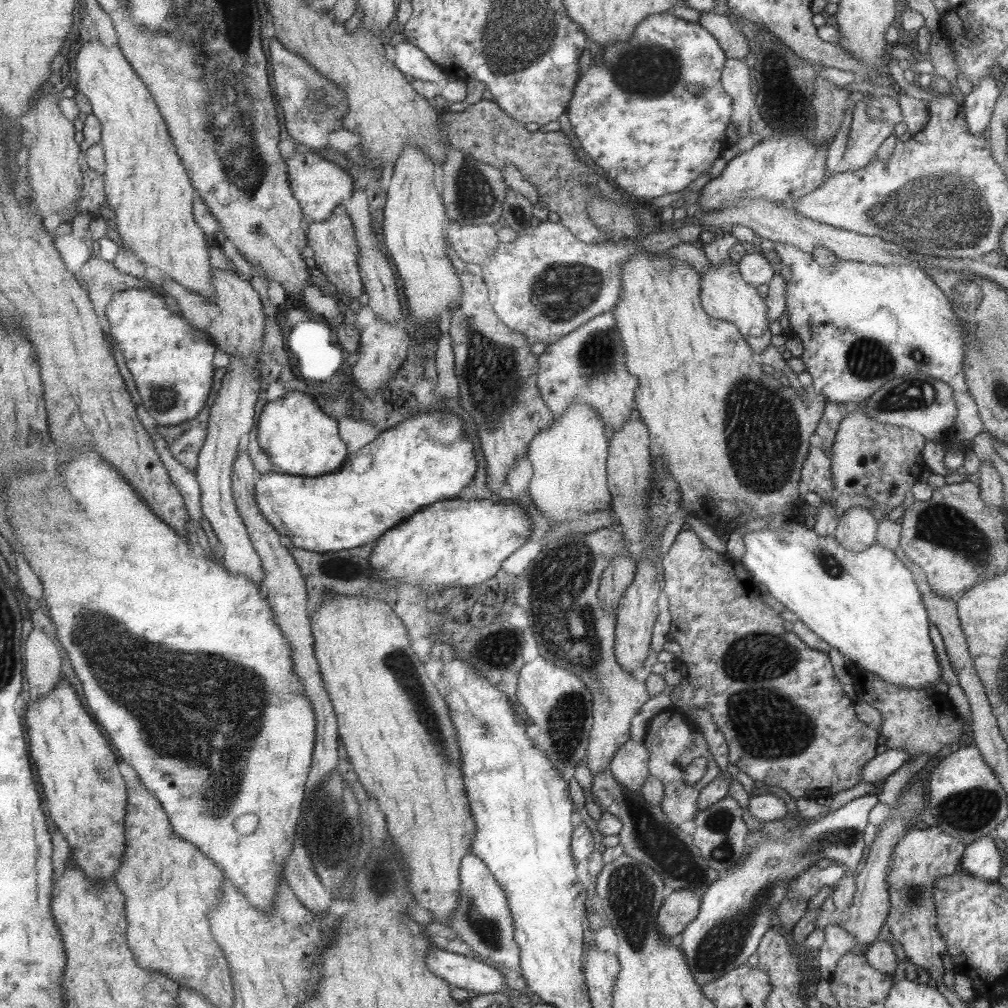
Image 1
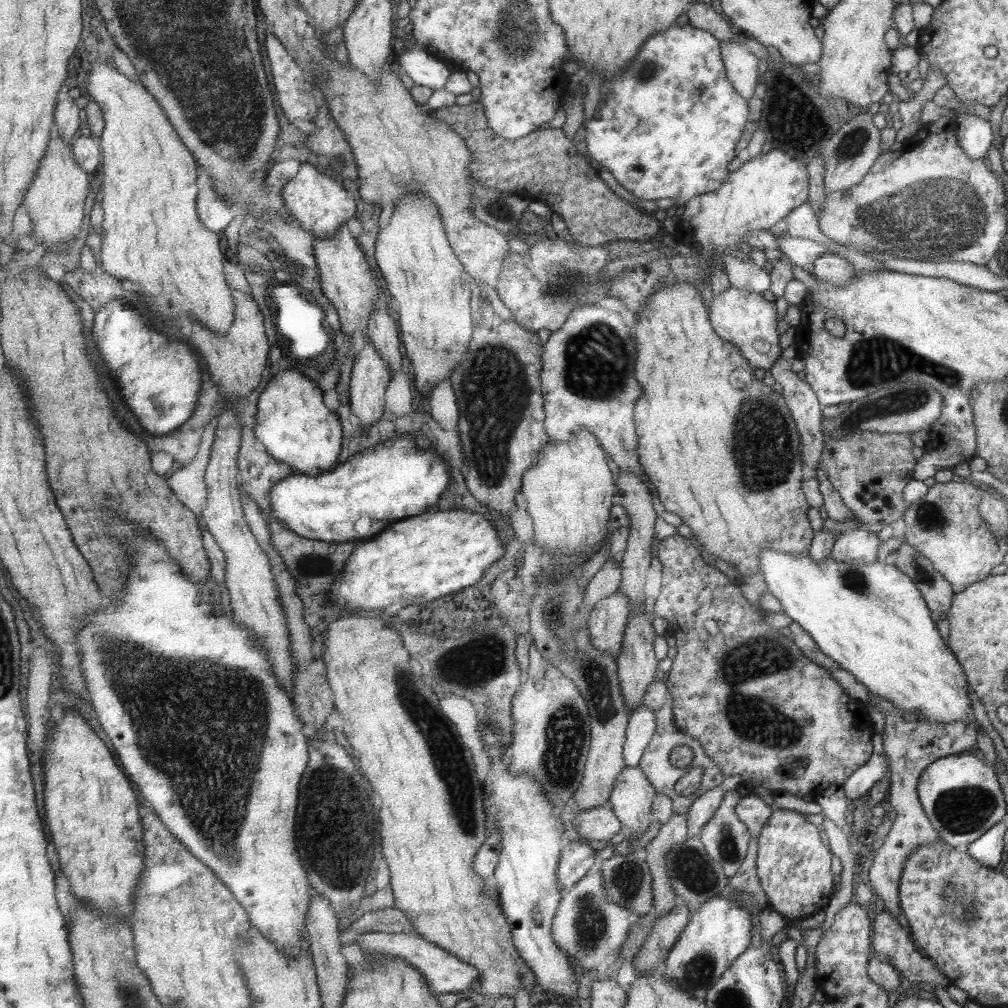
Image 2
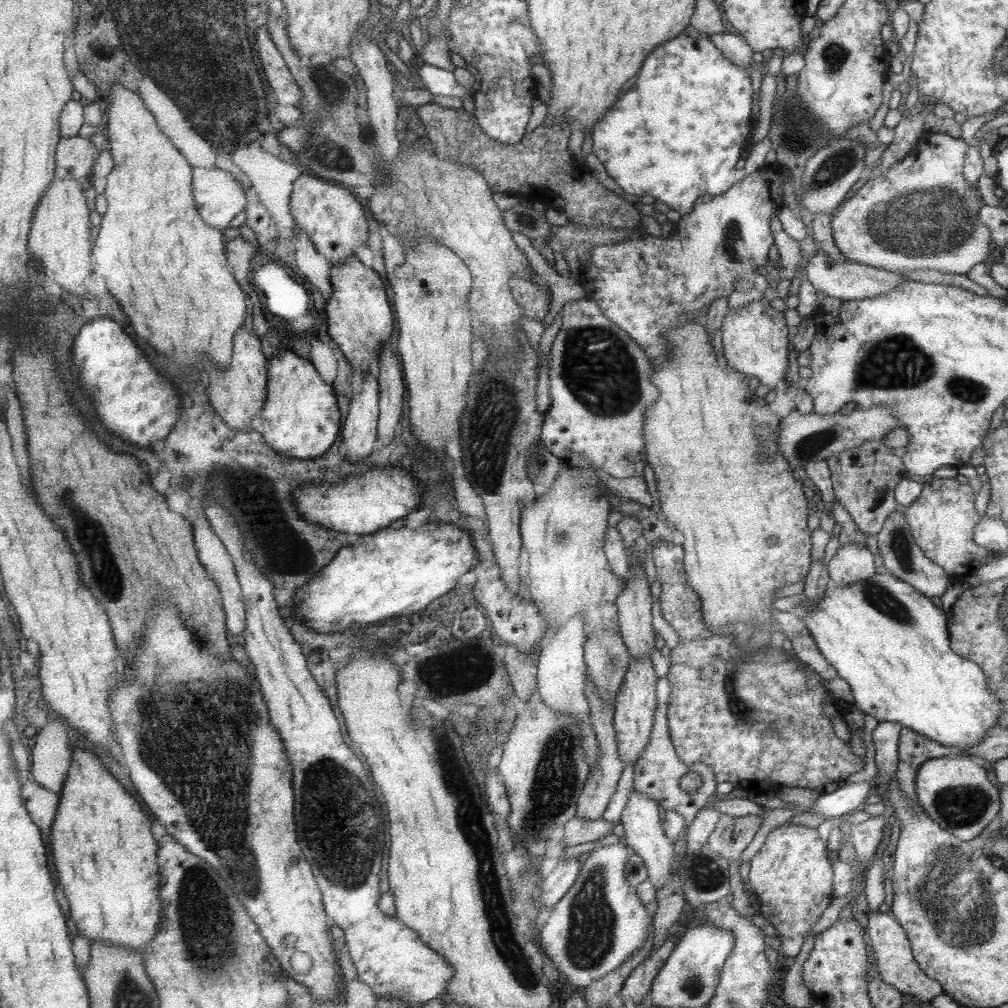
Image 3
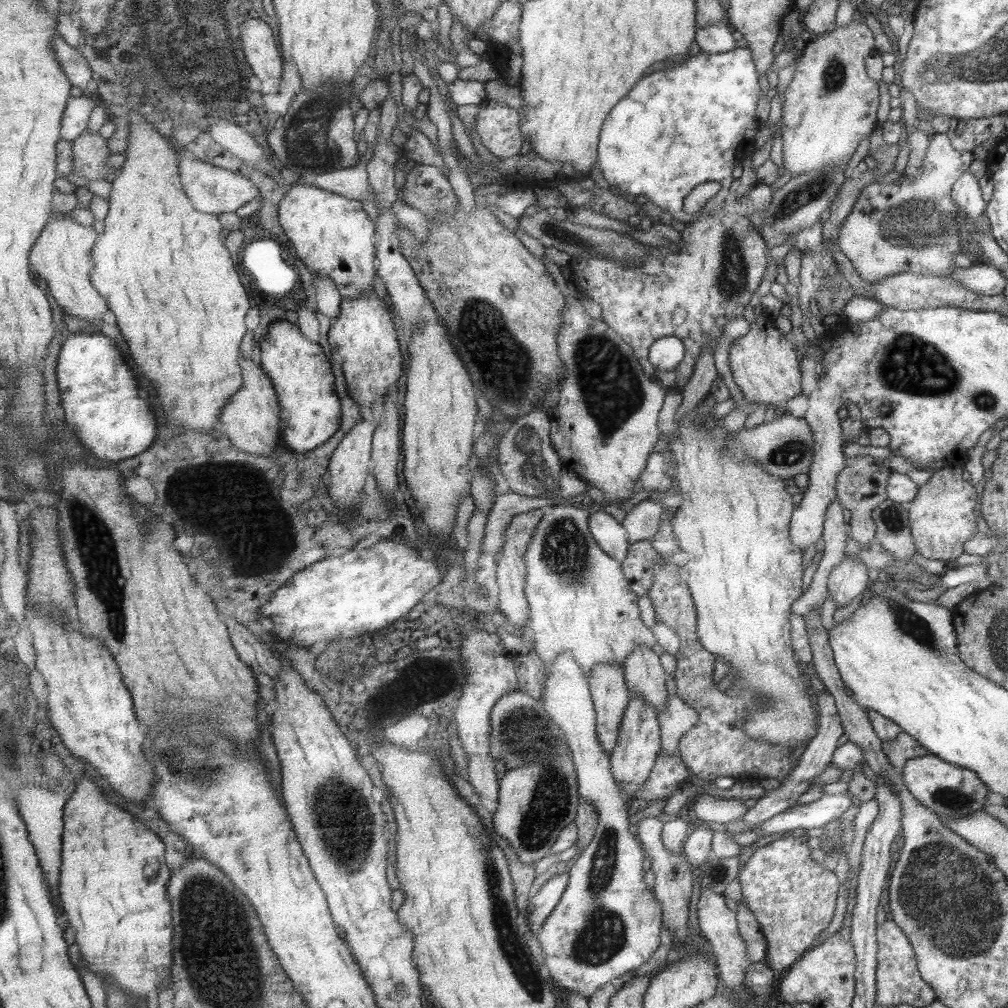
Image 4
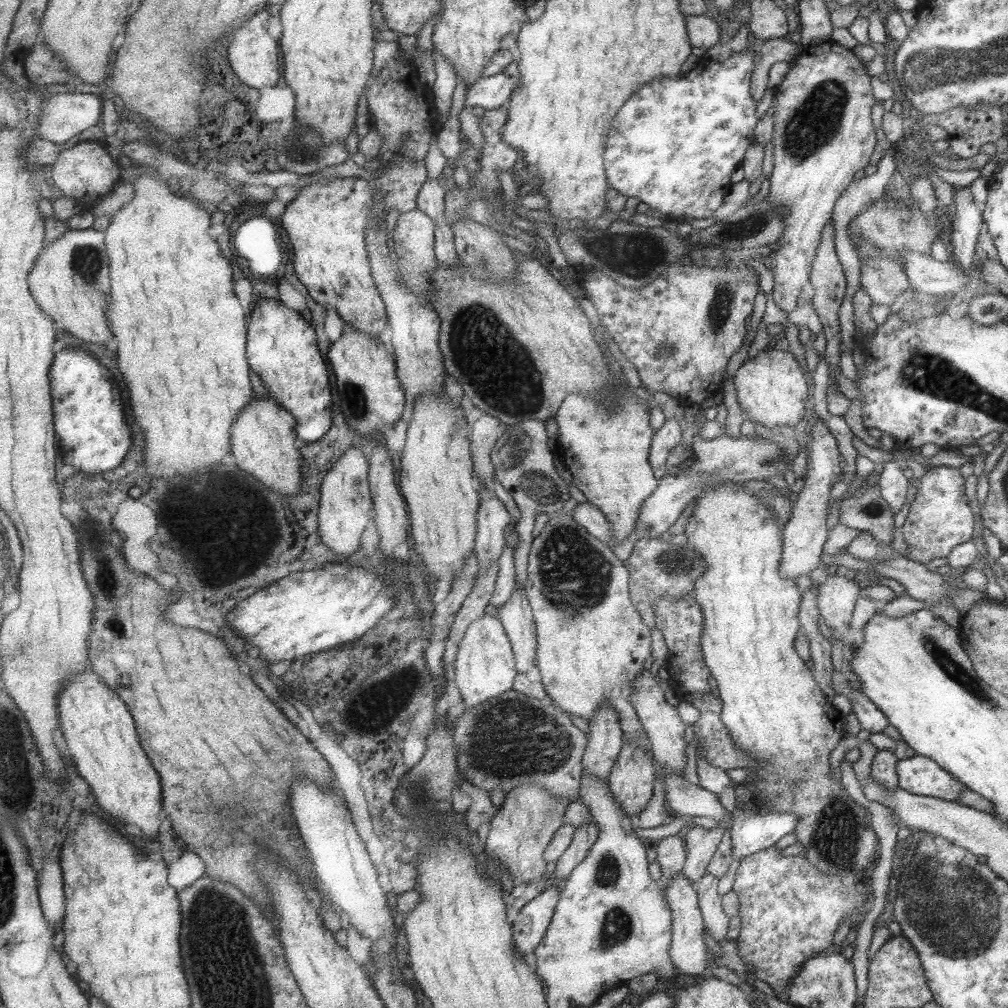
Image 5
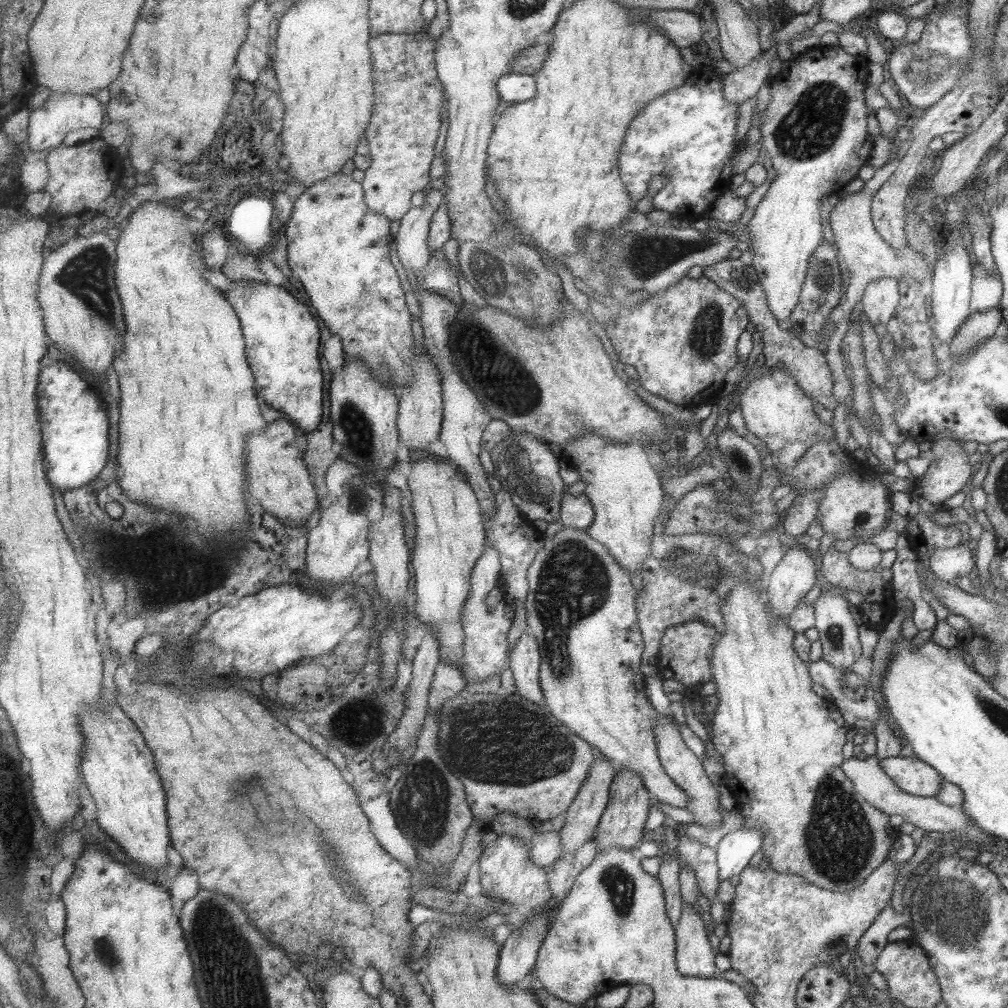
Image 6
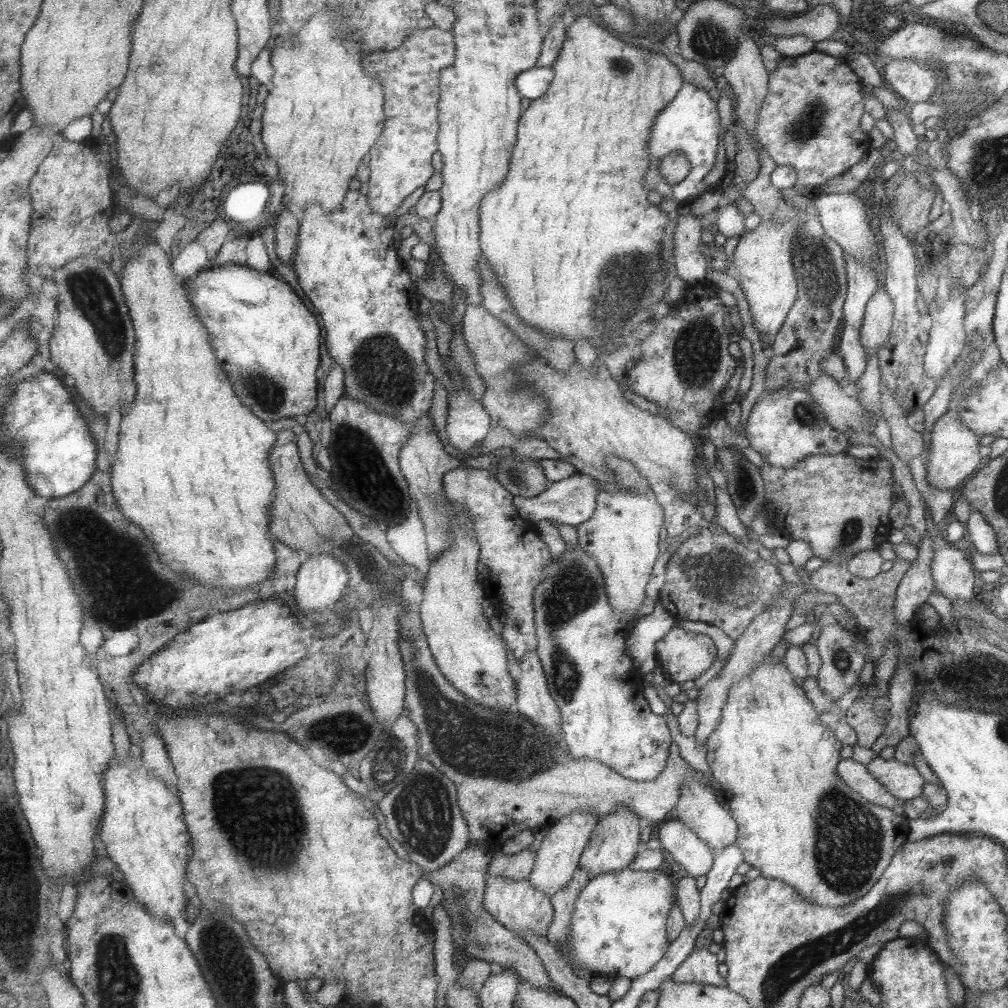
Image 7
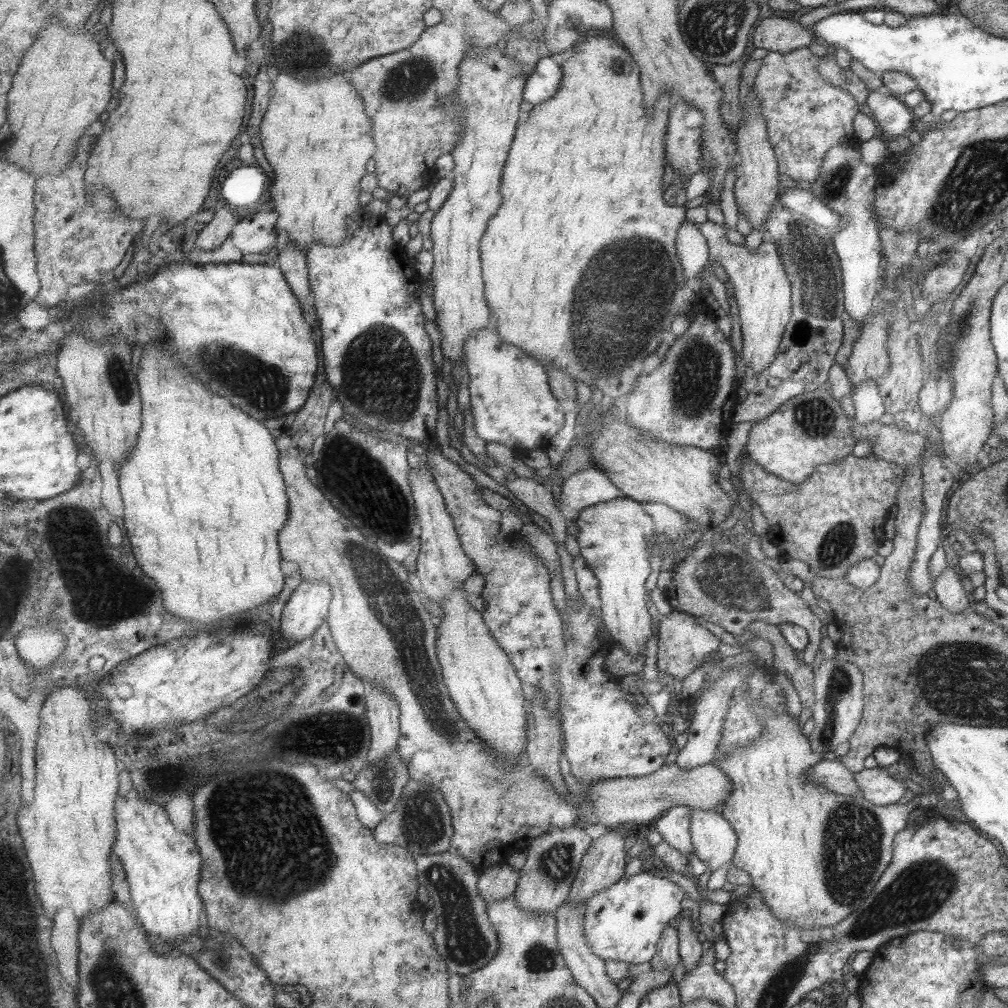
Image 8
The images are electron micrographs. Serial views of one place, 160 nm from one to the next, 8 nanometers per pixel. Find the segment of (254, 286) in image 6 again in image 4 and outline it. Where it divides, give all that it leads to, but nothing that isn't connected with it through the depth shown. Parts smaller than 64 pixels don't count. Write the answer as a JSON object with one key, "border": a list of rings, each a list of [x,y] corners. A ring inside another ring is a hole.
{"border":[[[273,322],[260,343],[260,364],[276,387],[282,406],[282,442],[294,452],[311,452],[328,442],[342,426],[341,402],[331,362],[319,344],[301,334],[297,324]]]}

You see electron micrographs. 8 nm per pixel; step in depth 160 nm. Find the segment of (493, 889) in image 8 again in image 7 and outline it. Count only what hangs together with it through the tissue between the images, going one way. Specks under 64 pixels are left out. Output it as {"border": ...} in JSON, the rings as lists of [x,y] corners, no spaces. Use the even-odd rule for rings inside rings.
{"border":[[[529,846],[517,852],[517,854],[509,856],[501,855],[499,852],[497,854],[493,853],[489,862],[488,876],[502,876],[506,880],[523,880],[530,873],[534,862],[535,853],[529,851]]]}

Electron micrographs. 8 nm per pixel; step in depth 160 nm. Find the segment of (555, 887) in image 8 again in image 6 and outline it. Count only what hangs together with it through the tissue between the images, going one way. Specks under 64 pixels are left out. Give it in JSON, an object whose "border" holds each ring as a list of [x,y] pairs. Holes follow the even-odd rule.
{"border":[[[603,756],[603,759],[595,759],[592,762],[588,775],[581,784],[580,791],[577,792],[576,799],[572,801],[568,810],[564,813],[565,820],[563,820],[561,830],[558,831],[561,842],[561,855],[577,851],[580,847],[584,847],[589,839],[593,838],[597,824],[600,823],[601,816],[609,801],[609,788],[615,776],[611,763],[605,756]]]}

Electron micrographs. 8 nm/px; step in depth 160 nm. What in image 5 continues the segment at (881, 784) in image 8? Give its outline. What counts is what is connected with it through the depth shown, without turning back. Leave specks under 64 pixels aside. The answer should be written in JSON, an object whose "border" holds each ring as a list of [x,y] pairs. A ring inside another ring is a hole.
{"border":[[[915,754],[897,759],[895,770],[898,788],[909,794],[959,803],[959,796],[965,790],[956,777],[927,756]]]}

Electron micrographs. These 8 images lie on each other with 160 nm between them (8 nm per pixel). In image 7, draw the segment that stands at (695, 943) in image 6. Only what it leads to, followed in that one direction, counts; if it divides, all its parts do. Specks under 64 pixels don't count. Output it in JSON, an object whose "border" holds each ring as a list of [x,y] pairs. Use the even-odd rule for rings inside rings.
{"border":[[[703,947],[695,949],[687,955],[670,977],[673,982],[691,982],[693,984],[709,984],[713,986],[726,986],[724,977],[717,972],[717,960],[715,954],[709,954]]]}

